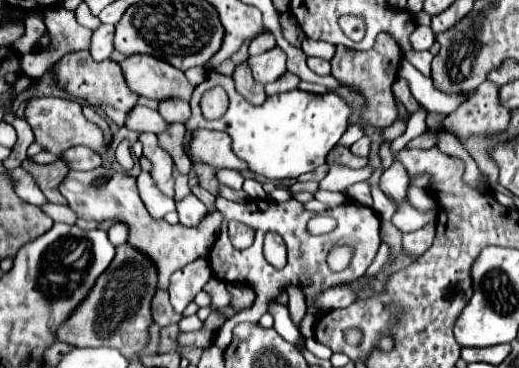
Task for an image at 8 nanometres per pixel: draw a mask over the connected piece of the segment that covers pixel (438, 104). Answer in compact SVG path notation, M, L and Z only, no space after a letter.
M408 59L400 61L400 69L398 69L398 77L408 81L410 93L412 97L428 111L428 113L440 113L440 115L448 115L452 113L466 97L462 95L448 95L438 91L432 85L430 77L424 77L412 63L408 63Z

